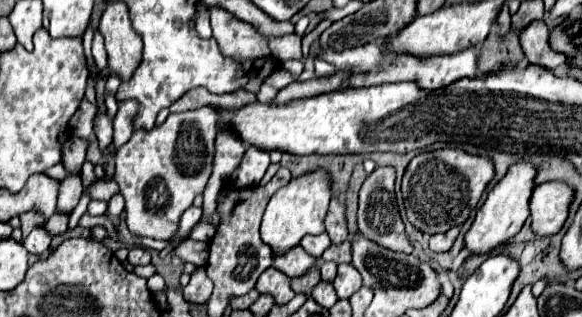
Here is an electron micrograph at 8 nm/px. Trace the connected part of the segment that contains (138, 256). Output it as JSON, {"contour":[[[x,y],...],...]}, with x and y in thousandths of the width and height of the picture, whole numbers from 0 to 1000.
{"contour":[[[227,779],[220,798],[220,830],[227,836],[254,836],[258,830],[258,798],[244,779]]]}

